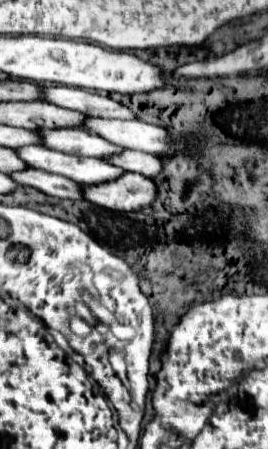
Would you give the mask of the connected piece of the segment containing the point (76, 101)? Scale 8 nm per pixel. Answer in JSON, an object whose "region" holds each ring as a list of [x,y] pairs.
{"region":[[[50,86],[46,88],[46,102],[62,108],[78,110],[78,112],[84,112],[86,116],[96,116],[96,118],[120,118],[120,120],[138,118],[128,106],[112,100],[110,96],[88,92],[82,88]]]}

